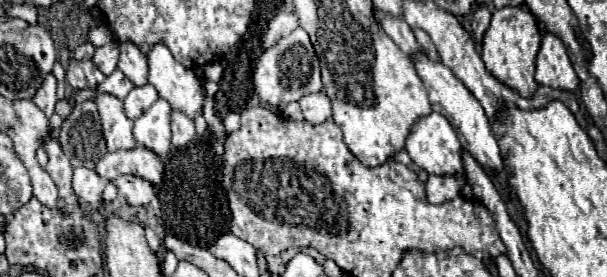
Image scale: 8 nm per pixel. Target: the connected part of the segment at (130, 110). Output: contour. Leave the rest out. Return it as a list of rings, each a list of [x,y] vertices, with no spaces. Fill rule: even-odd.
[[[152,84],[138,86],[124,98],[124,112],[128,118],[134,120],[140,114],[144,114],[156,100],[158,100],[158,92],[152,88]]]

